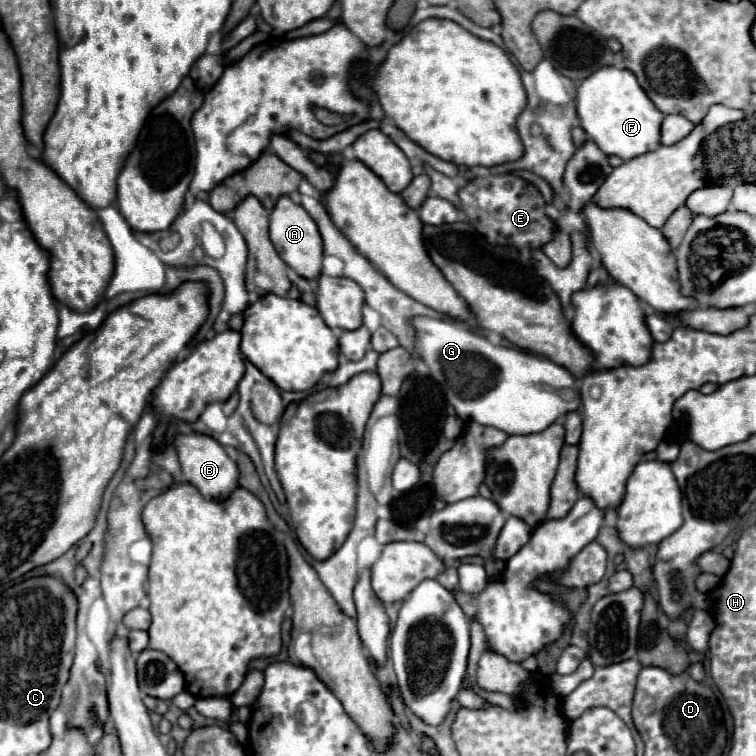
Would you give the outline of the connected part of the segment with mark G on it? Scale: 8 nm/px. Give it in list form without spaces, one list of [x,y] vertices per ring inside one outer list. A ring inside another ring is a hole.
[[[414,317],[412,325],[416,329],[416,351],[422,361],[430,367],[432,377],[442,383],[442,391],[448,403],[456,409],[460,419],[476,421],[486,427],[496,427],[508,435],[528,435],[544,431],[548,425],[566,413],[580,409],[580,391],[574,383],[574,377],[568,369],[548,361],[546,357],[536,357],[526,351],[492,345],[486,337],[480,337],[454,321],[432,319],[432,317]]]

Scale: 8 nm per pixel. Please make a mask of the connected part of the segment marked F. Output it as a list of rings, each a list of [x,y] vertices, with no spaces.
[[[608,65],[588,75],[588,79],[582,79],[576,89],[576,111],[580,127],[608,155],[618,155],[628,161],[634,155],[654,151],[660,145],[660,125],[664,115],[654,107],[636,75],[628,69]]]

